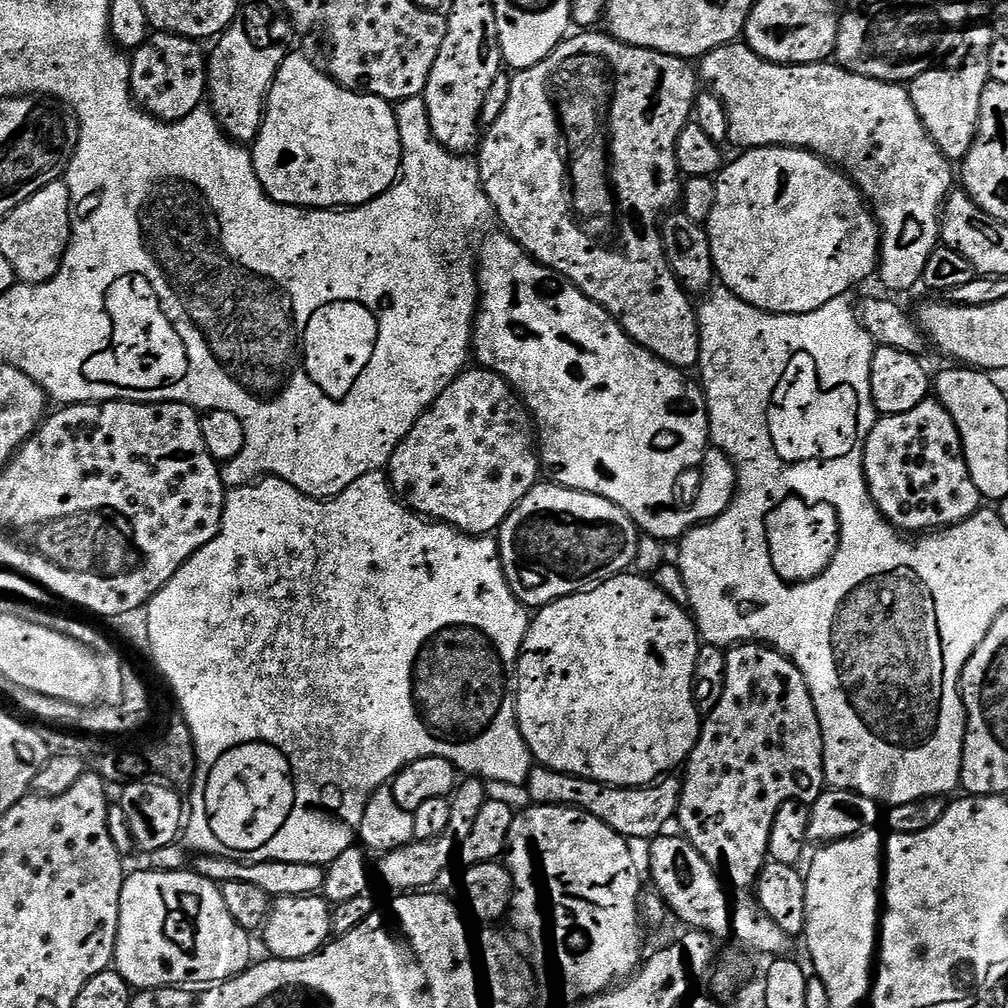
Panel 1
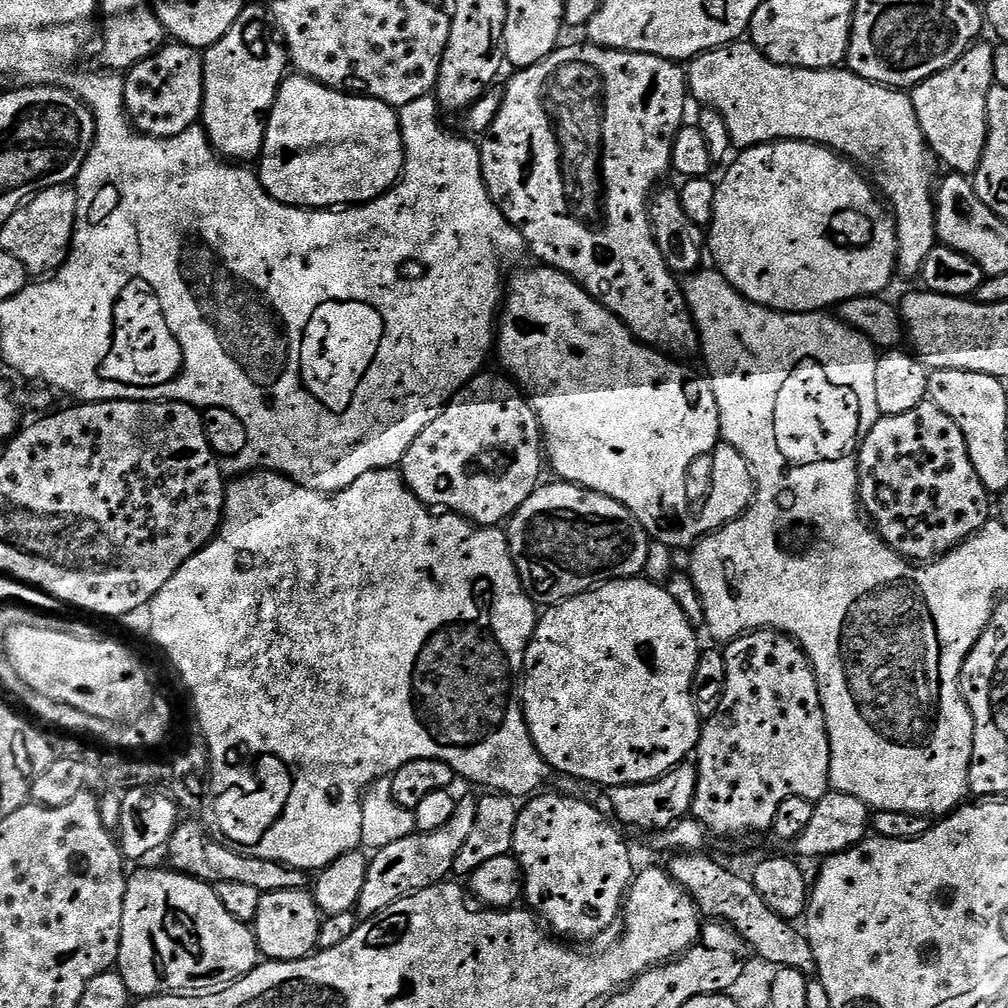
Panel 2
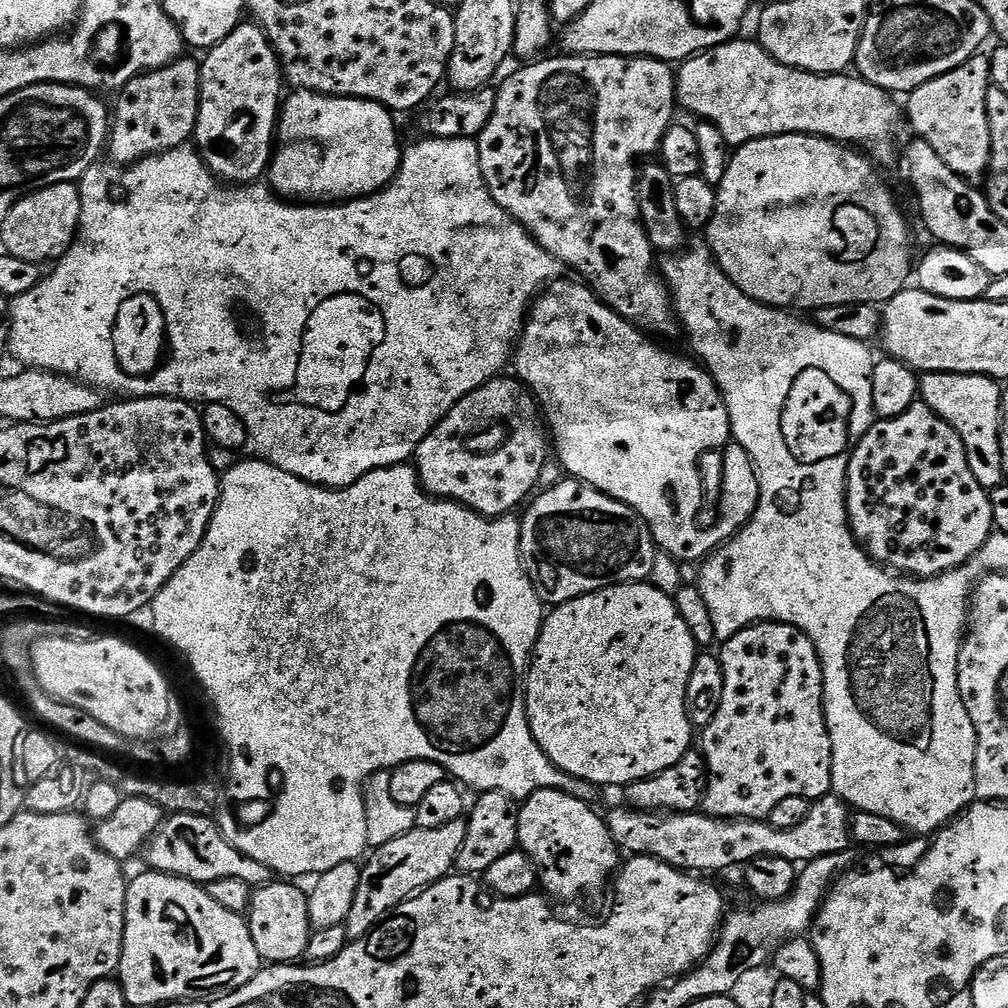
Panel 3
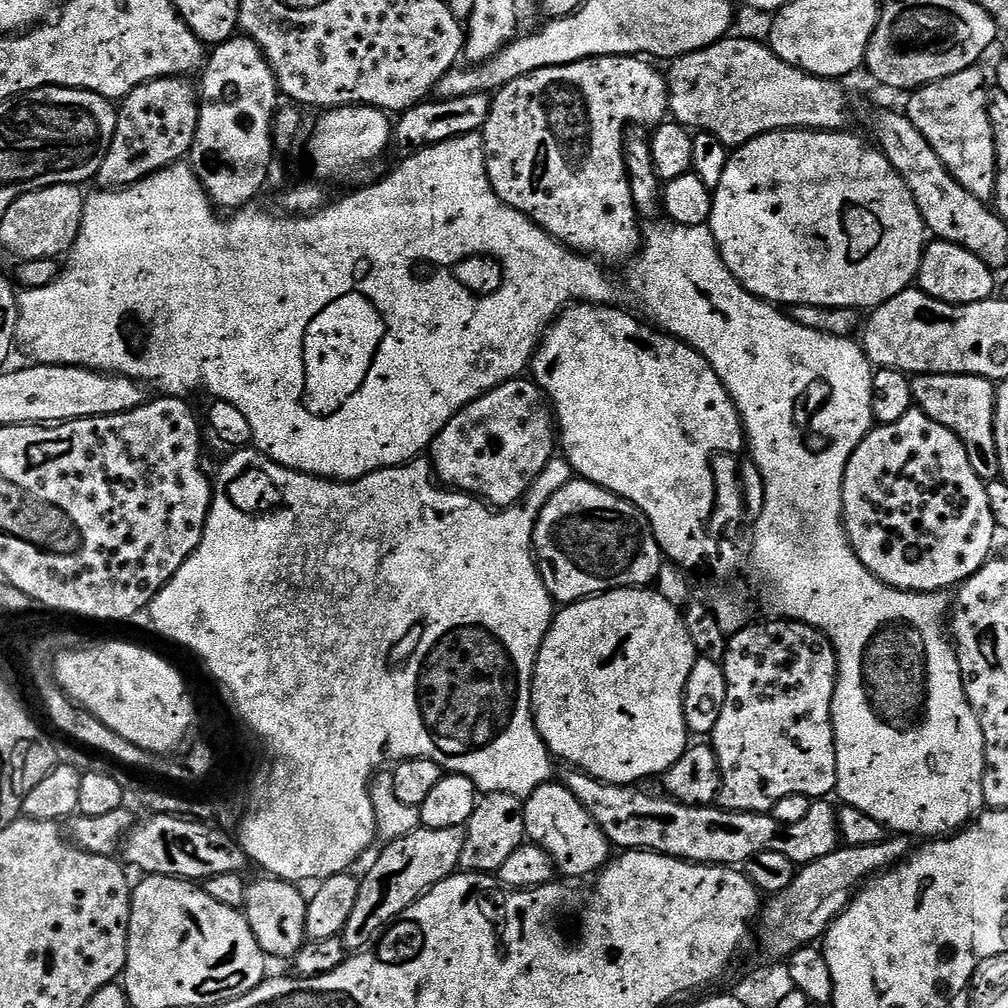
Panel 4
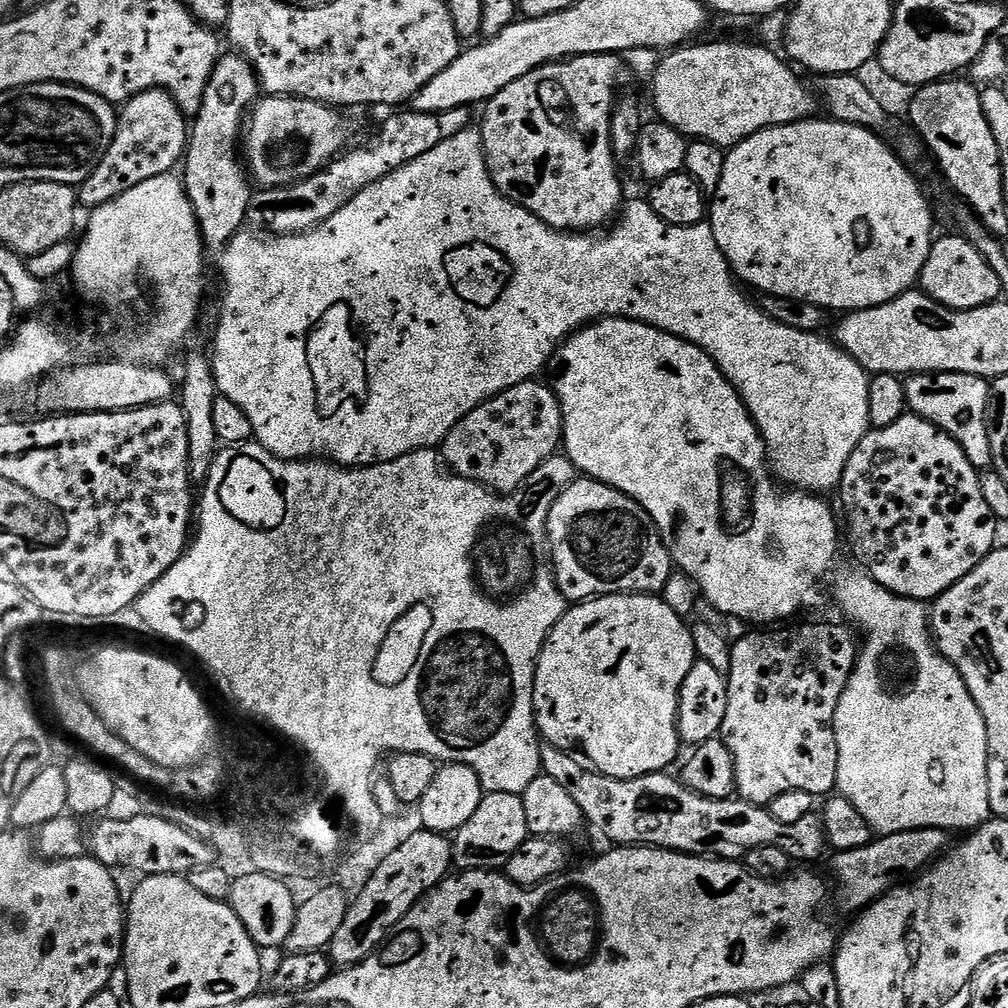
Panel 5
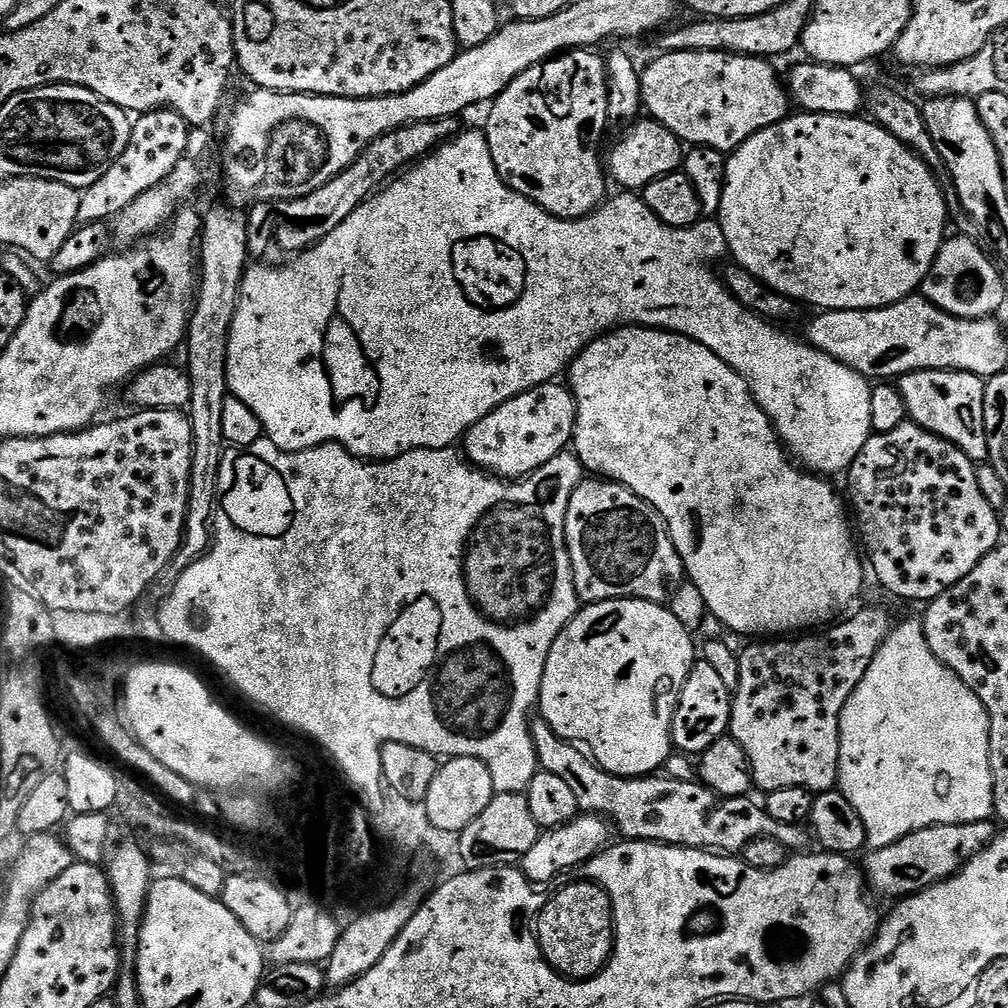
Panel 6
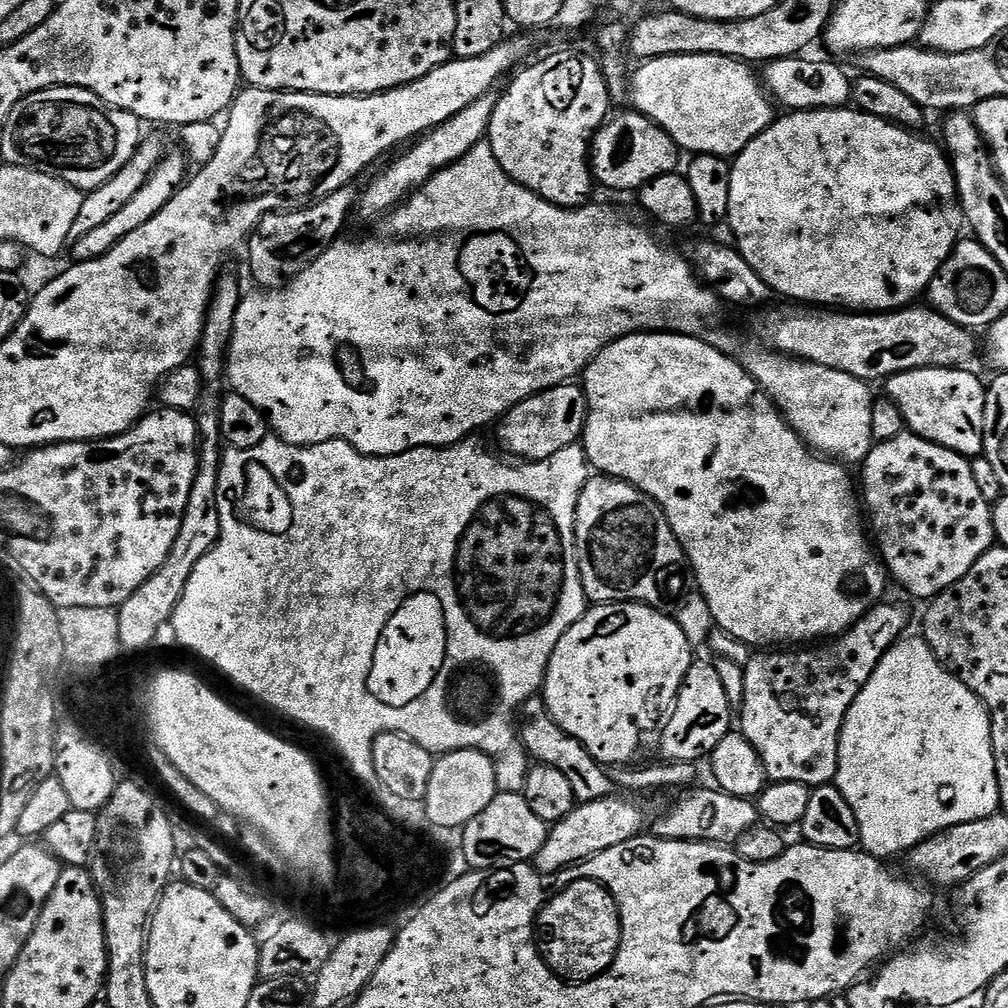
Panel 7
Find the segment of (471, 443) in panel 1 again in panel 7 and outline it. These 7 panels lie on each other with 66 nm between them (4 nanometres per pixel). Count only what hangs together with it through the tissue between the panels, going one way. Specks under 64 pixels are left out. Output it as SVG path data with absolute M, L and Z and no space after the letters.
M576 382L559 384L518 402L518 406L500 417L495 425L496 436L500 439L501 446L512 455L509 457L519 458L524 462L545 460L583 437L587 417L588 399L583 387Z

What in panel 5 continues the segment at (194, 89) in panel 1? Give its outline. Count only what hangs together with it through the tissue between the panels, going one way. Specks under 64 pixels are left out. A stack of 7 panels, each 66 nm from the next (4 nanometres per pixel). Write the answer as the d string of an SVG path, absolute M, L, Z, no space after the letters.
M163 88L140 92L127 101L123 108L118 116L112 145L106 150L91 178L79 185L78 200L83 207L85 204L85 209L91 210L116 200L124 192L147 180L159 181L167 177L164 175L185 159L190 139L190 120L171 92L165 92Z

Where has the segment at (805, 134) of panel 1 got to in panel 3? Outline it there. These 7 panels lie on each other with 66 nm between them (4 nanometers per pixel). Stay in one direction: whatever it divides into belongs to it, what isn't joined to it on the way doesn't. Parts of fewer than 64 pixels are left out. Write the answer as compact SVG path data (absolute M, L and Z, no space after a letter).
M733 38L716 48L708 48L688 57L676 72L676 99L681 109L689 108L701 121L716 124L729 146L748 144L767 136L801 132L807 136L824 136L867 154L877 165L897 163L896 131L902 124L902 108L883 88L852 74L819 76L778 62L755 39Z

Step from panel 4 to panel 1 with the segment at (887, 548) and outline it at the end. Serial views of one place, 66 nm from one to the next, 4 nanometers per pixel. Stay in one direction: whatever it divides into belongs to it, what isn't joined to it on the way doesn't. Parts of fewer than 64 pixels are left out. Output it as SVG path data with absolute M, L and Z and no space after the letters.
M923 400L906 414L880 416L864 444L864 477L870 498L890 523L904 534L927 534L942 528L953 528L970 519L982 507L982 497L966 466L964 444L950 413L939 400Z

